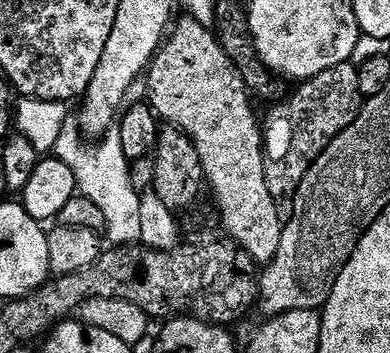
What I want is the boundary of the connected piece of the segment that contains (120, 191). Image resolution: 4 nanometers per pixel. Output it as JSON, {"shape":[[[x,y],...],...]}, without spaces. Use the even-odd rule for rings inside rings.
{"shape":[[[68,121],[58,137],[54,150],[55,158],[62,160],[66,165],[70,165],[70,169],[76,178],[76,186],[79,194],[90,197],[90,201],[94,201],[94,205],[98,205],[98,209],[102,212],[102,217],[106,217],[106,225],[103,234],[108,235],[109,244],[112,245],[136,245],[140,243],[141,232],[141,210],[139,208],[141,192],[136,192],[136,187],[132,184],[132,175],[128,172],[130,160],[122,153],[120,148],[120,136],[116,133],[109,133],[99,140],[92,147],[84,147],[86,144],[85,136],[81,135],[80,128],[75,122]]]}

